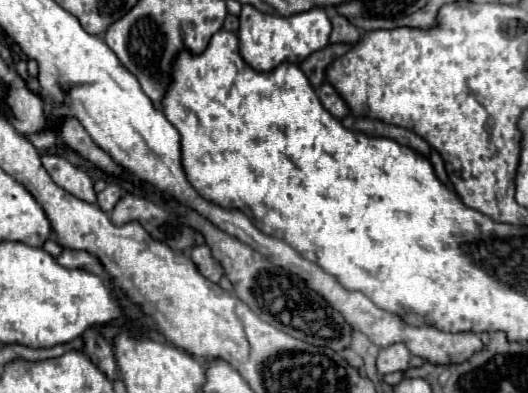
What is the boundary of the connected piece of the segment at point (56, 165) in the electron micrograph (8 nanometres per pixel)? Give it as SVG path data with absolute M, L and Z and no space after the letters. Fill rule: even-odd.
M42 154L42 166L50 174L50 178L54 178L54 182L58 182L58 186L62 186L66 192L74 194L76 198L82 198L84 202L96 204L92 180L84 170L72 166L68 160L54 154Z

